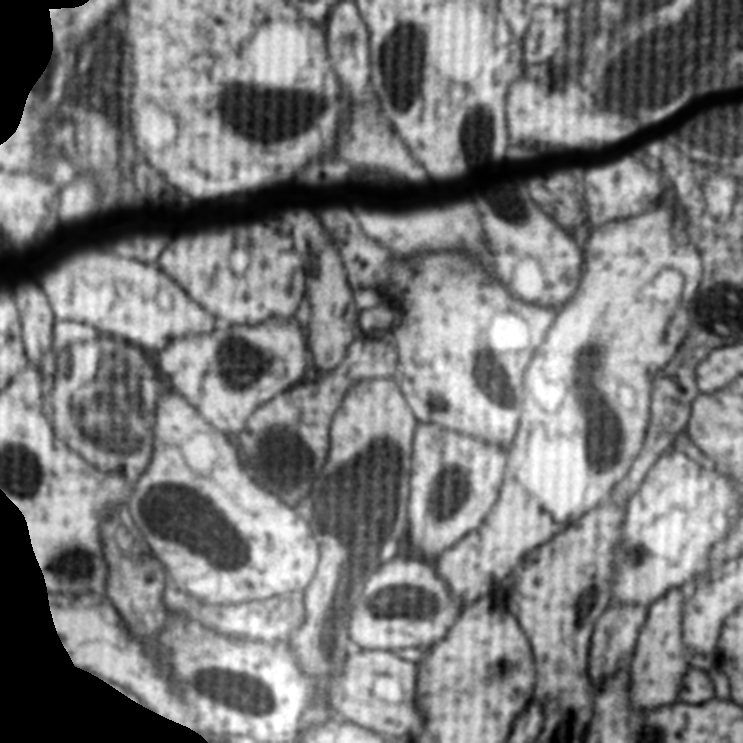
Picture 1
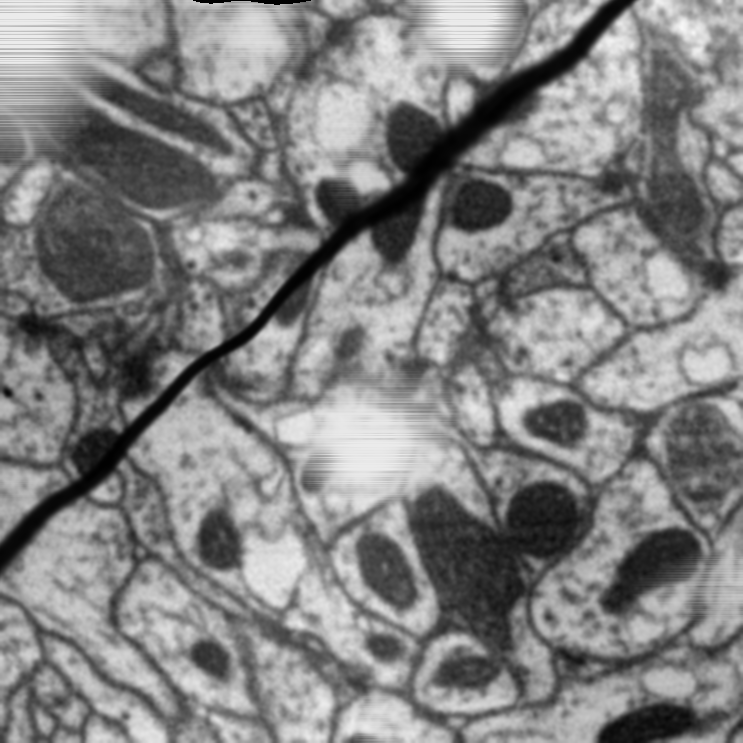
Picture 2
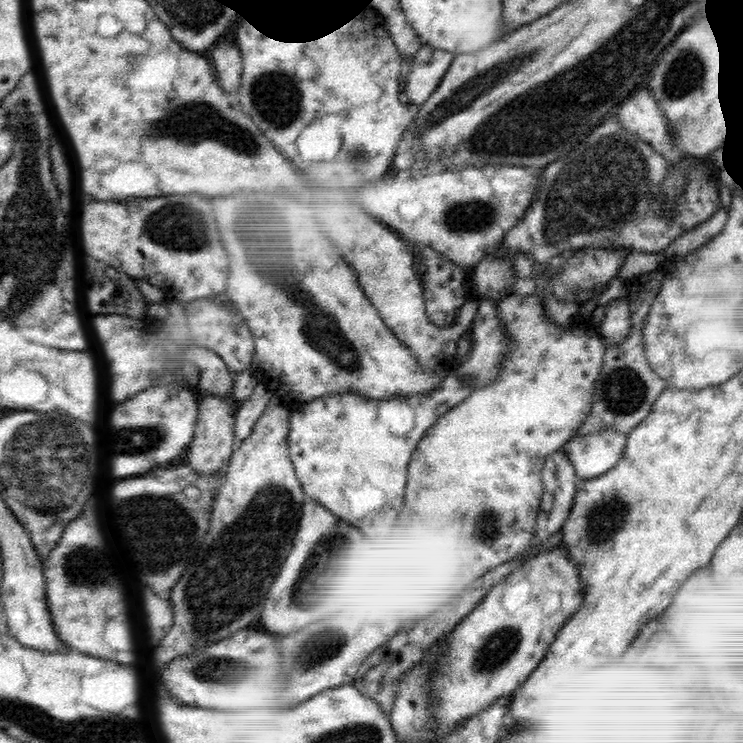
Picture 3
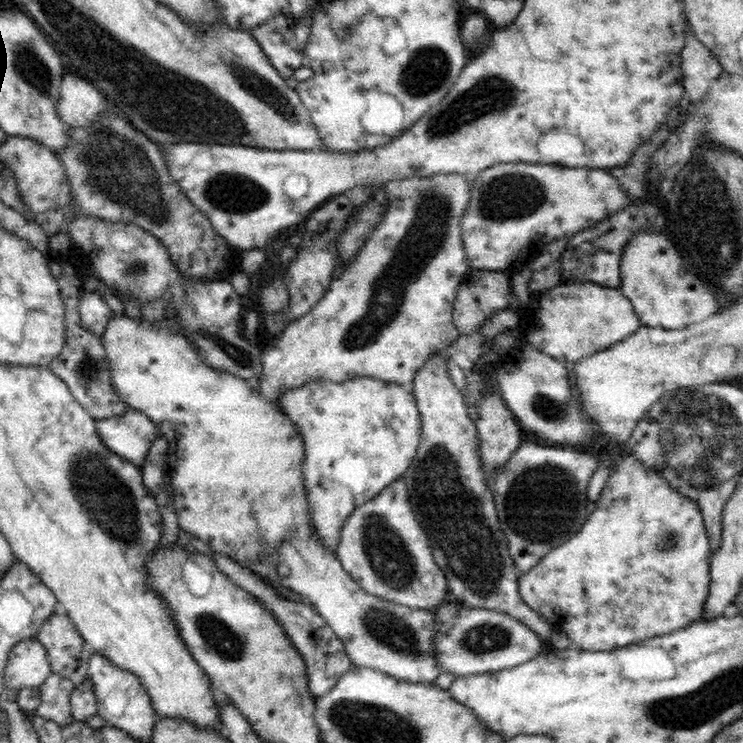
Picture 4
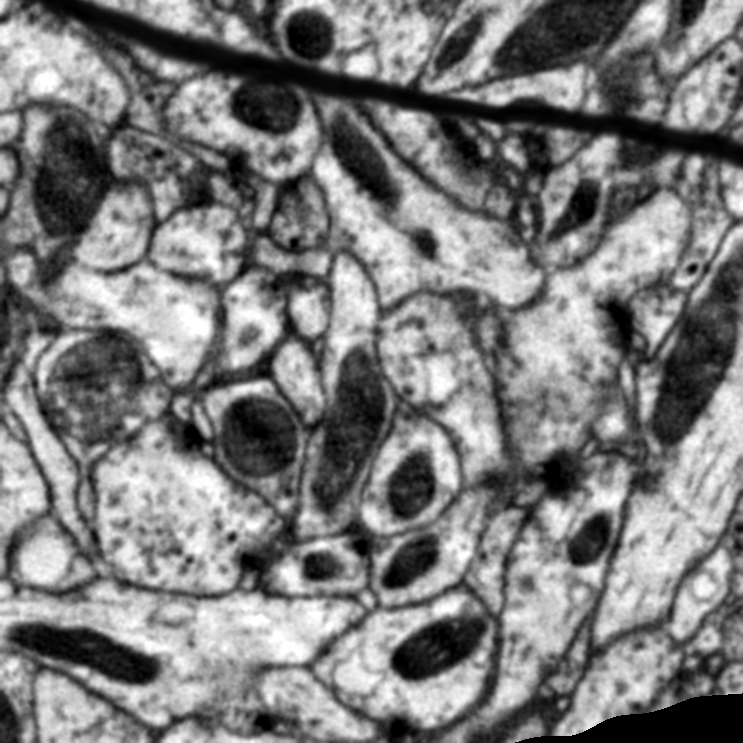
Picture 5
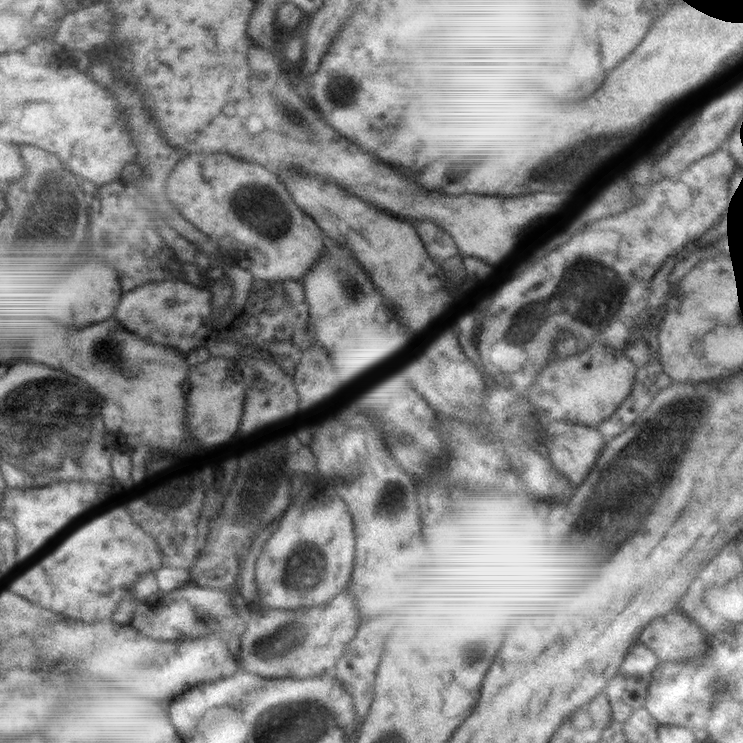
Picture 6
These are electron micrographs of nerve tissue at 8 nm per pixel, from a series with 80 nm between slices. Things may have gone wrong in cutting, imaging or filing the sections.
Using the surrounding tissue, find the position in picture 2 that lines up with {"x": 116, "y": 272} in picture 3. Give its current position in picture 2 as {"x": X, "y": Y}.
{"x": 542, "y": 245}

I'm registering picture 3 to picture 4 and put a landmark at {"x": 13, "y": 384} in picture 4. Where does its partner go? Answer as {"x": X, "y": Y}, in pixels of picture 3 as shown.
{"x": 700, "y": 401}

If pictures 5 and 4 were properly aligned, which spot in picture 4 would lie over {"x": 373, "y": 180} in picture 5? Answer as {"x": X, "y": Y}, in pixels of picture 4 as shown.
{"x": 404, "y": 274}

